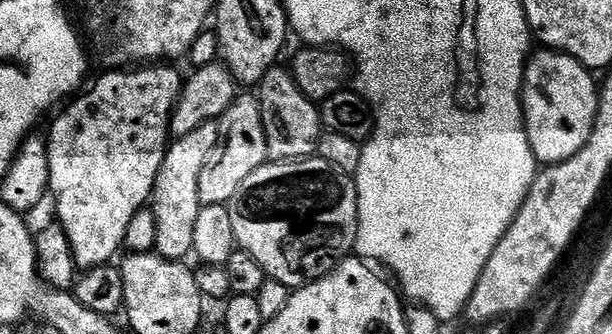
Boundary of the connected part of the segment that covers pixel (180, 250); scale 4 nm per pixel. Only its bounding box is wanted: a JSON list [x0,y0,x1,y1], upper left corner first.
[151,121,221,261]

